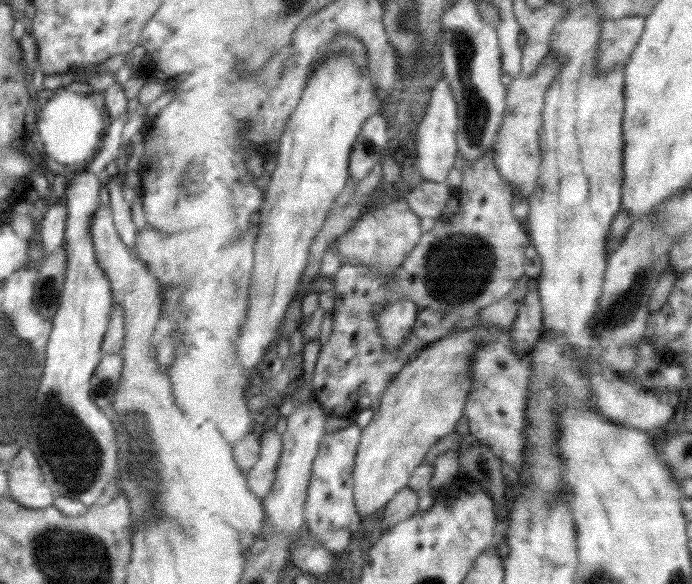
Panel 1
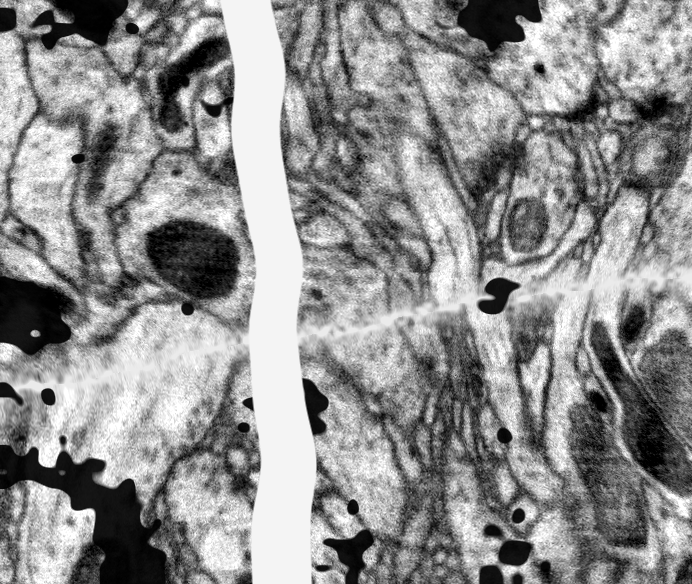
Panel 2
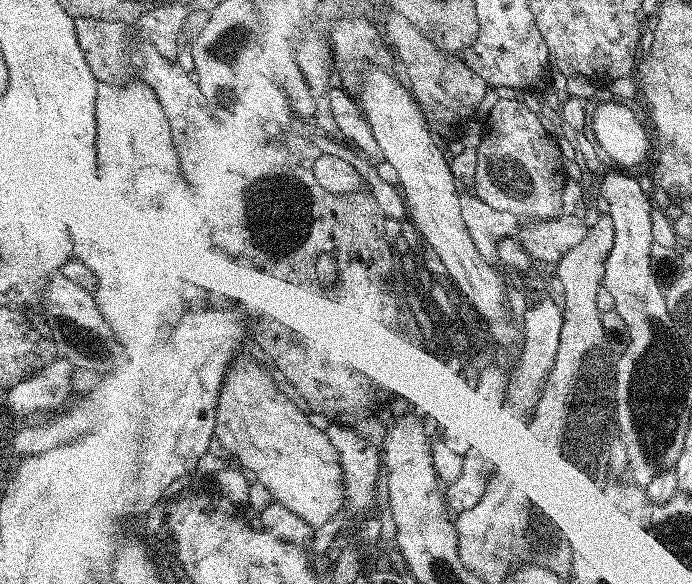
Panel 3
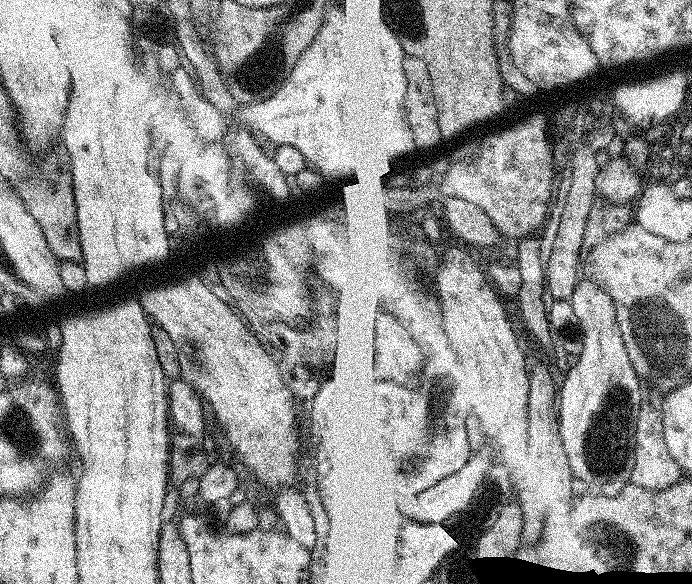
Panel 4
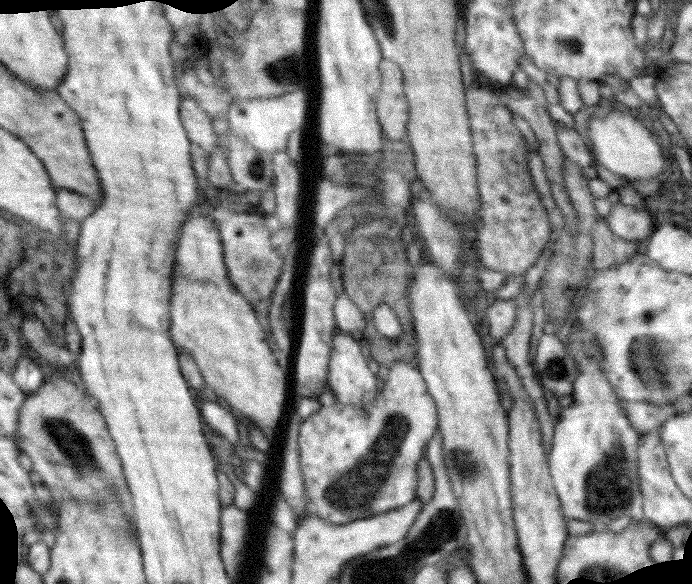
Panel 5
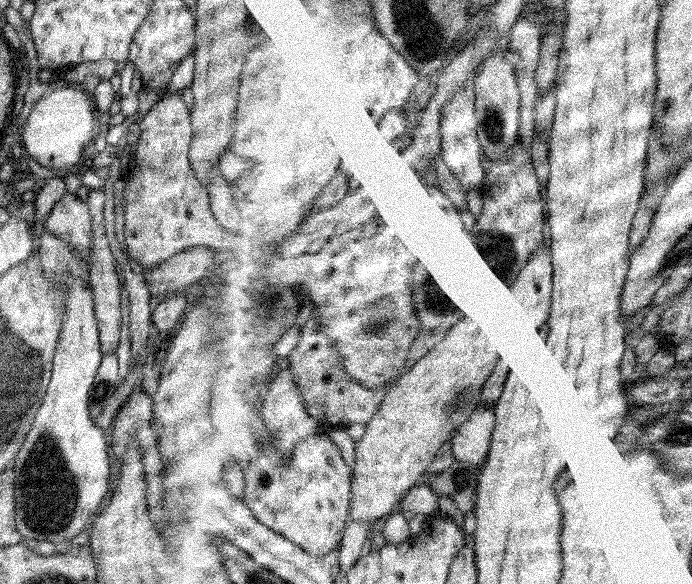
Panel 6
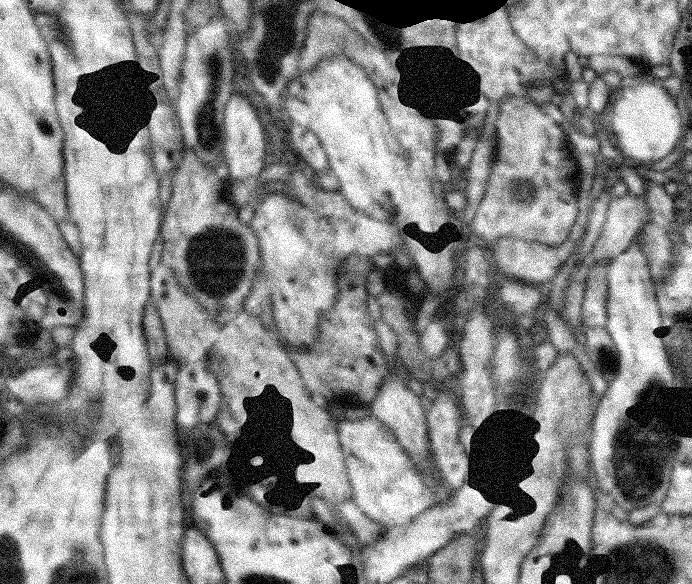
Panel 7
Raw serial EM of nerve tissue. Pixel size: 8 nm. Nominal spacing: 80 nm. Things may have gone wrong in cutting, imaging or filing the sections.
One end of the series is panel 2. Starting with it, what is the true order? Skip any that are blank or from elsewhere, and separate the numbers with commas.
2, 3, 1, 7, 6, 4, 5

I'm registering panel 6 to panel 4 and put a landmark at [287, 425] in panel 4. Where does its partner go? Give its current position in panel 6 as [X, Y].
[377, 450]

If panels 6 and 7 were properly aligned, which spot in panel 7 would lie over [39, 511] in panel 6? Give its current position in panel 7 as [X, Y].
[645, 477]

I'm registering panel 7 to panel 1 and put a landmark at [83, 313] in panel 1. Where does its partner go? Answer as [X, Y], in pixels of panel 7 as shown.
[629, 290]

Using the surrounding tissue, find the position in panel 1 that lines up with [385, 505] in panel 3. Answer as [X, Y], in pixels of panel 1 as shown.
[306, 519]

